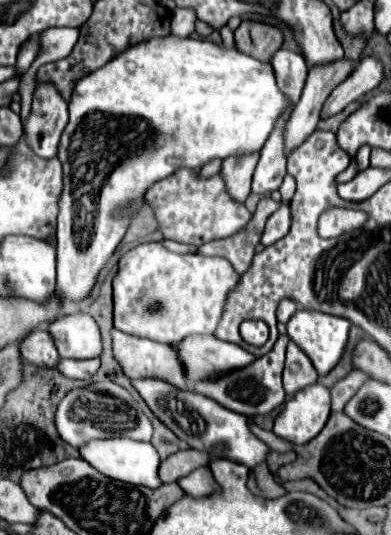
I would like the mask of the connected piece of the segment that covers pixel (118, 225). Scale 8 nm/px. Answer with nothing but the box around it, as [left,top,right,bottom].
[56,37,290,303]

